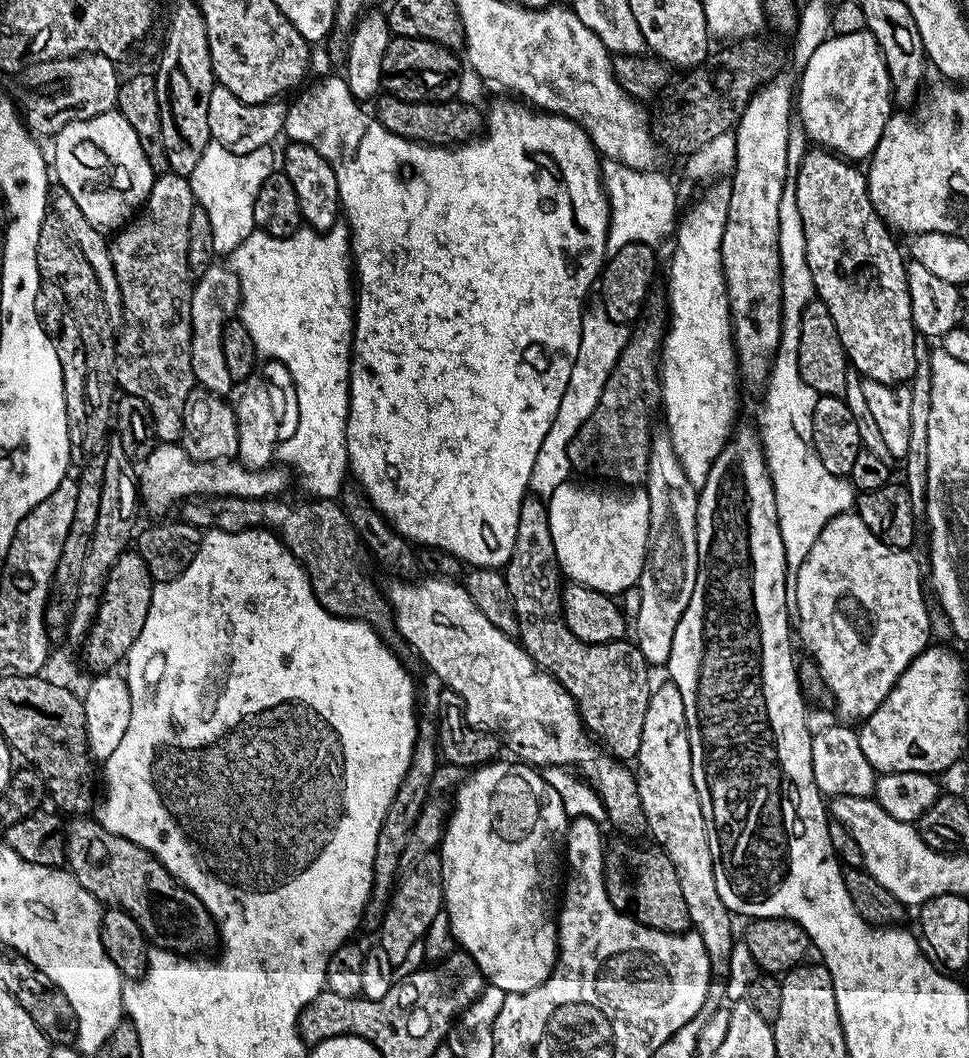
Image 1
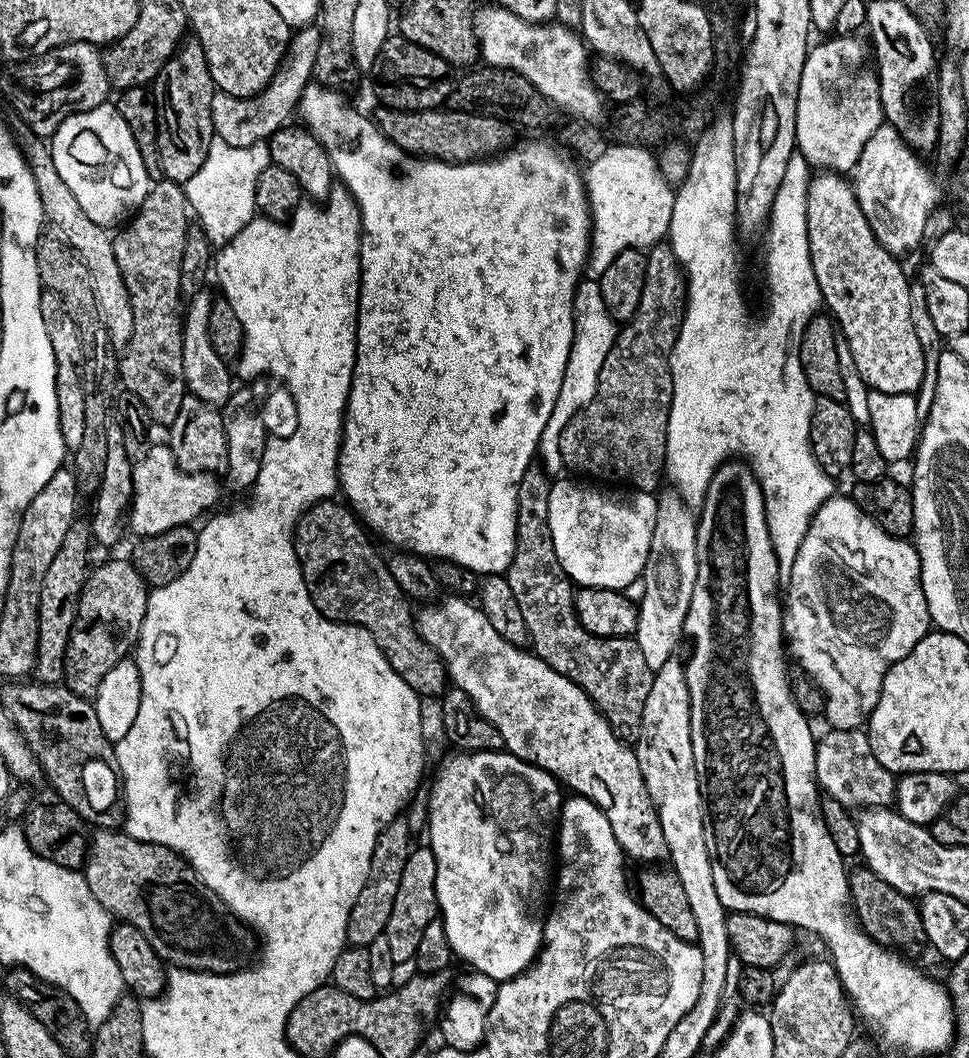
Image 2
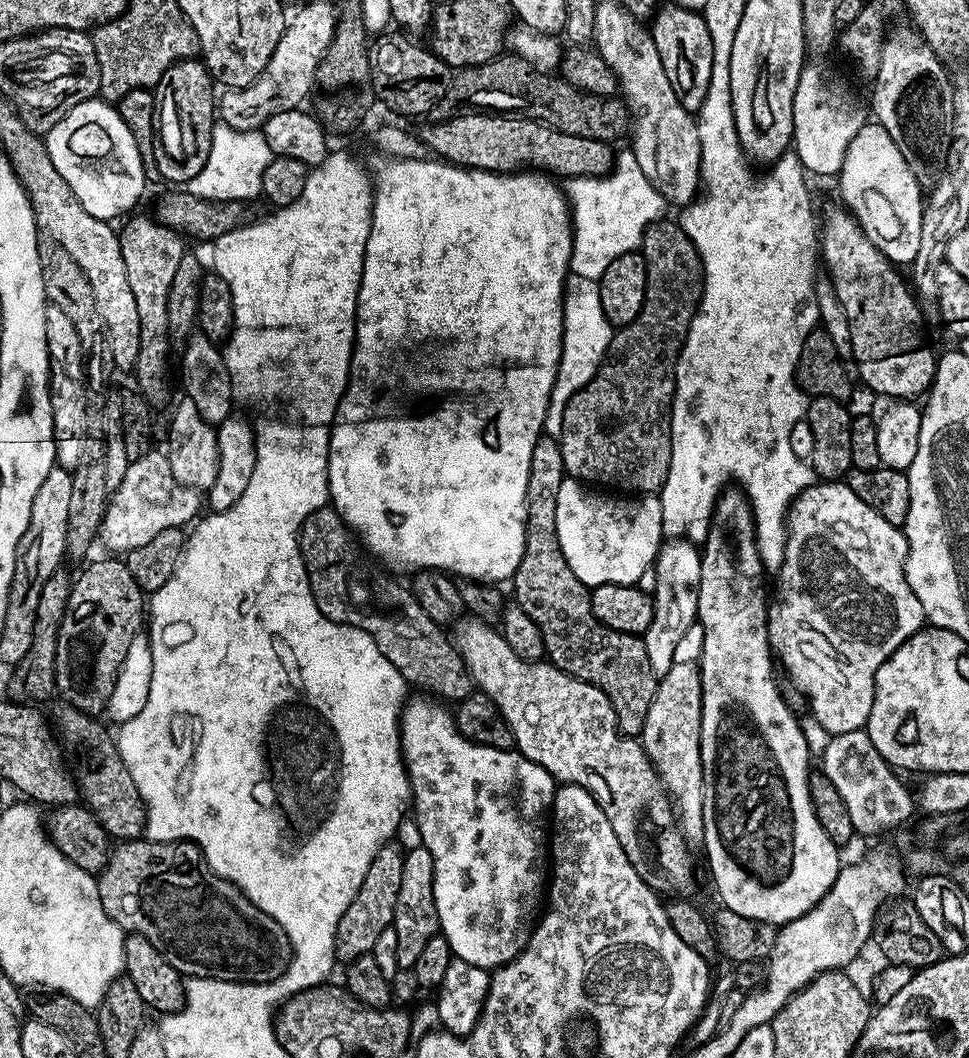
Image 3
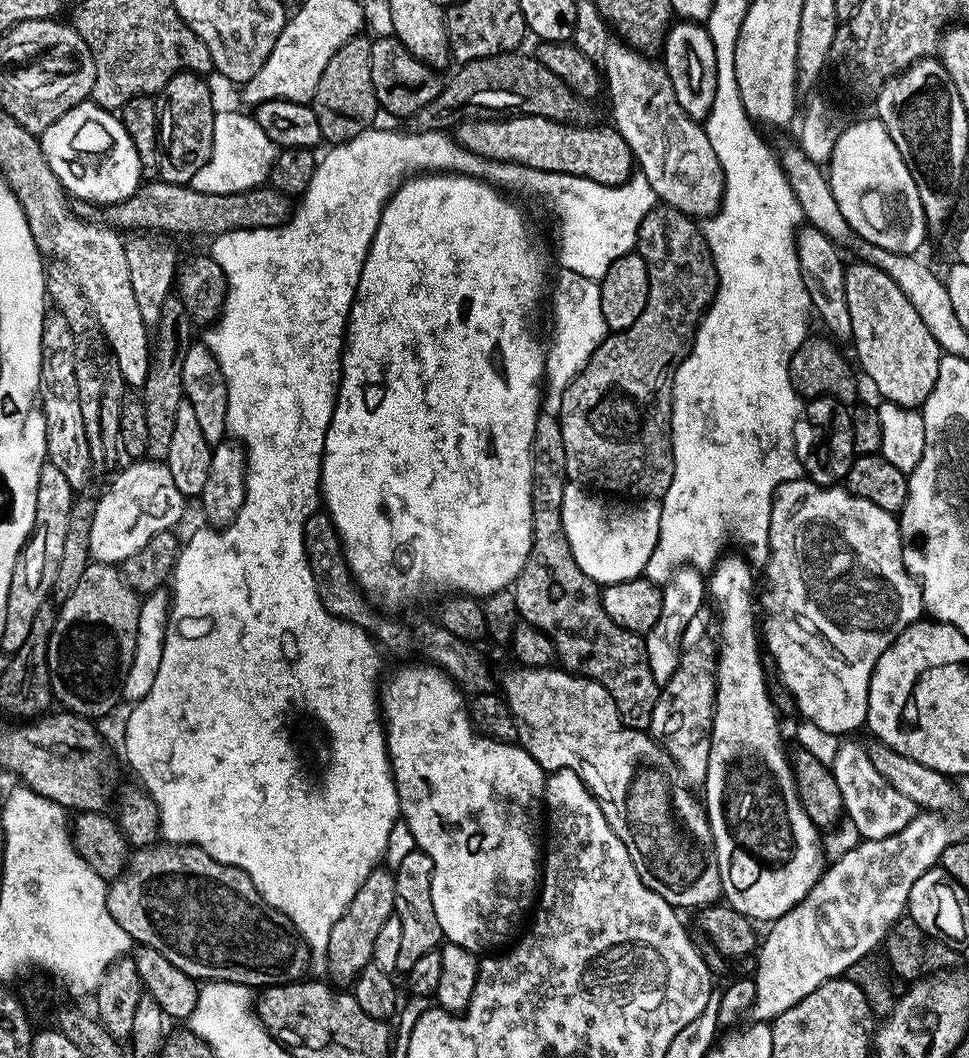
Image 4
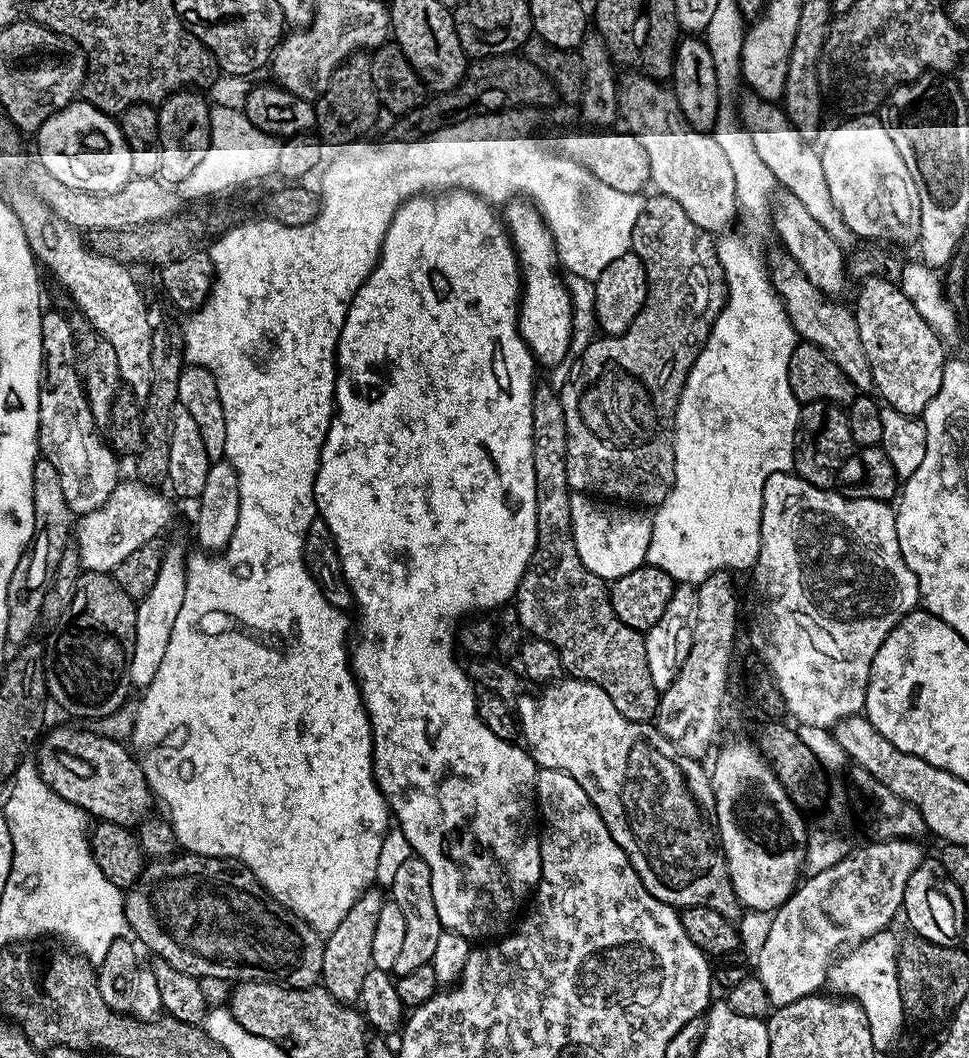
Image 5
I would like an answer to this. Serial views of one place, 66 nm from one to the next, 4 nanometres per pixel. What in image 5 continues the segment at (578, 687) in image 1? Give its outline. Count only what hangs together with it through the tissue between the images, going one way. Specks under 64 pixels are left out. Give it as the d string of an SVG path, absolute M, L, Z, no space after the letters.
M537 383L532 390L532 457L536 471L536 549L520 579L514 597L514 607L520 625L529 637L545 640L558 650L562 666L569 677L585 680L610 694L610 702L626 718L648 722L655 717L660 704L660 693L650 682L650 666L646 666L644 636L635 632L626 622L614 614L609 585L598 574L582 566L578 550L574 546L574 534L570 522L570 489L566 478L566 414L562 410L559 391L548 384Z

